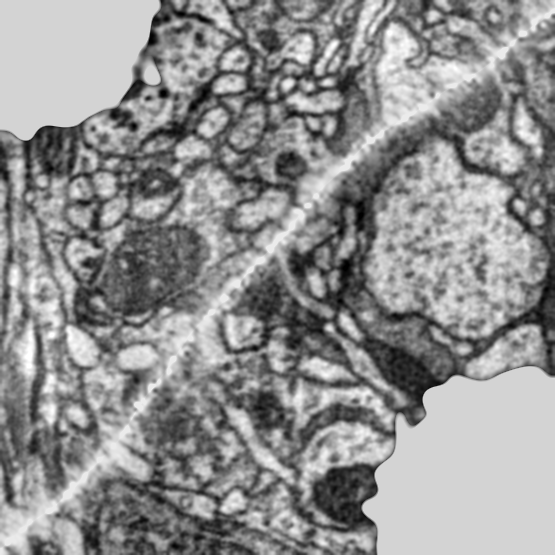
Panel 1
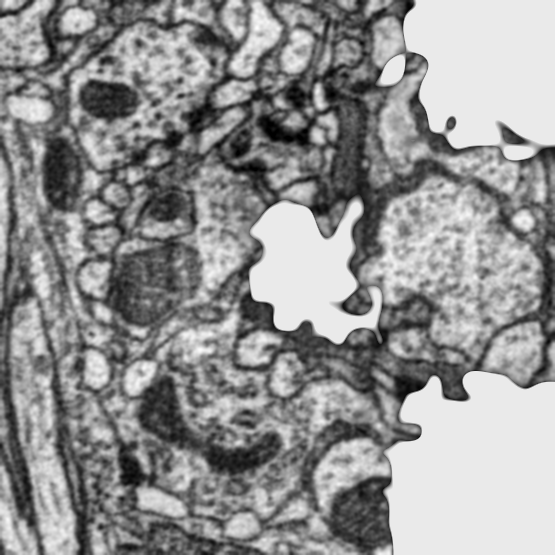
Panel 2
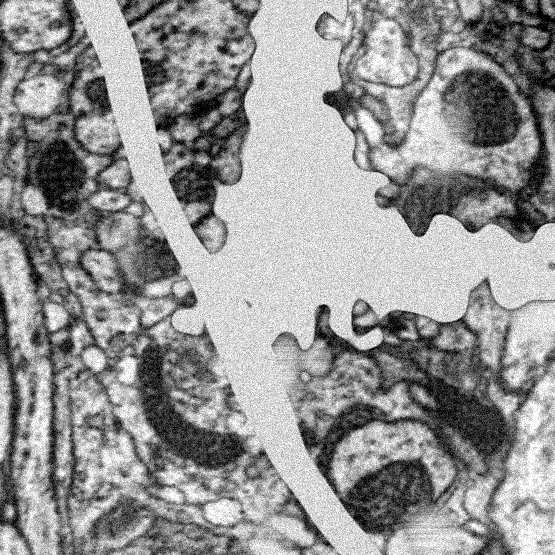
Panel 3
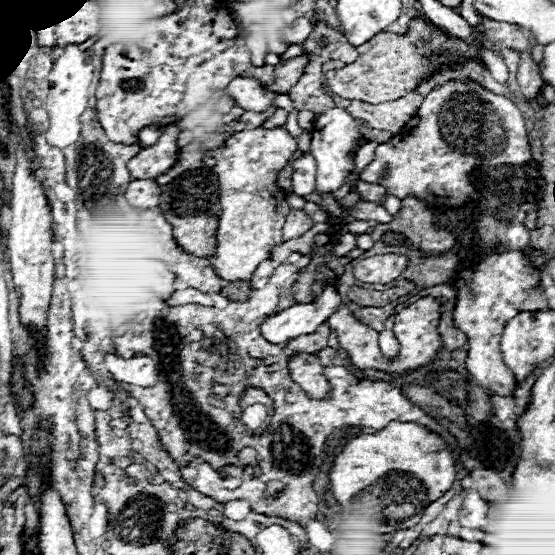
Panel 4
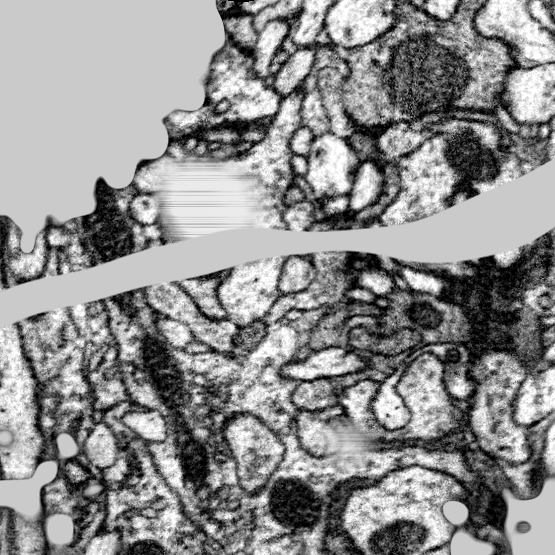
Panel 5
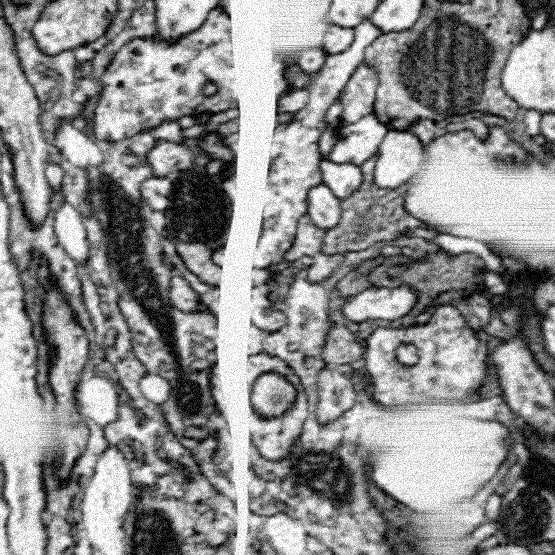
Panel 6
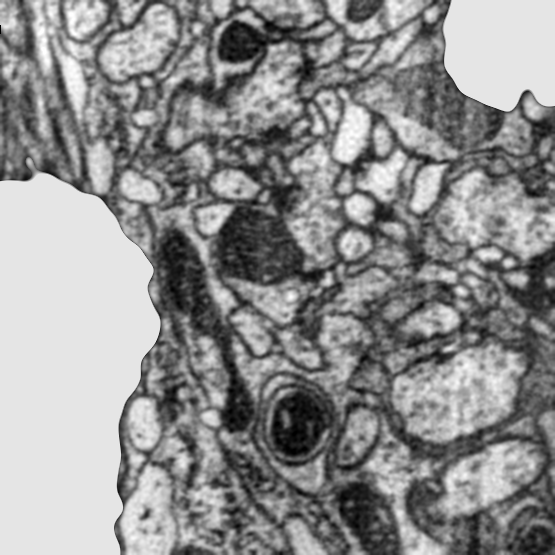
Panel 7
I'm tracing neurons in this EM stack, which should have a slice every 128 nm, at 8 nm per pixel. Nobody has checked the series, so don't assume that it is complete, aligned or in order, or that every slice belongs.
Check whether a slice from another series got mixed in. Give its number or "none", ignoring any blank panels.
none

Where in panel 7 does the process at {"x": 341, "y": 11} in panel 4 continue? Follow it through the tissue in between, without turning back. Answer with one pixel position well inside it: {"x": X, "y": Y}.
{"x": 431, "y": 17}

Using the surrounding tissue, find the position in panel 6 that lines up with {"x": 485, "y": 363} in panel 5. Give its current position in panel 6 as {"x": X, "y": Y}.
{"x": 498, "y": 301}

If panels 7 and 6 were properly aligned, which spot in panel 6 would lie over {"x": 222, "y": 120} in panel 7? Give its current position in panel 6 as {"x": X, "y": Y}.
{"x": 173, "y": 93}

